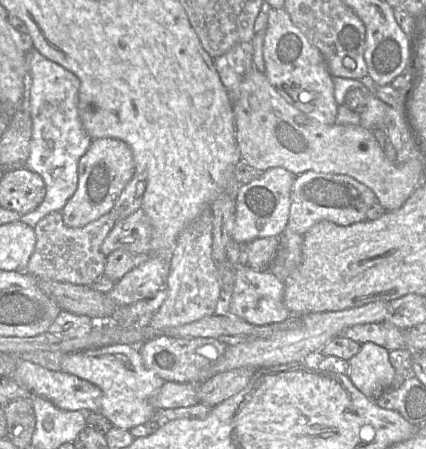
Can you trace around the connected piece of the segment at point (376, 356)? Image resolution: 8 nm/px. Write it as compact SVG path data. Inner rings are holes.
M373 342L361 344L359 352L348 362L348 378L370 399L378 398L395 382L395 370L389 361L389 351Z

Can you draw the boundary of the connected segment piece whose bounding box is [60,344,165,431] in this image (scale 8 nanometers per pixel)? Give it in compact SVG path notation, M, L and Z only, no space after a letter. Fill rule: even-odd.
M117 344L68 353L62 360L60 371L87 380L101 389L99 412L114 427L129 431L154 420L157 410L150 404L150 398L160 390L165 381L144 365L137 346Z

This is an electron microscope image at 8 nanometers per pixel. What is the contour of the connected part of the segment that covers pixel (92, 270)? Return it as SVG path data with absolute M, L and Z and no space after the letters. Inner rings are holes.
M114 207L107 214L83 227L67 226L59 211L47 214L33 228L36 234L36 245L26 271L38 279L91 285L104 275L107 256L102 253L101 245L115 224Z

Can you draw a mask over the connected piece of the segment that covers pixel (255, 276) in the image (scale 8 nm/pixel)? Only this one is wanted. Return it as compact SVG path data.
M247 265L236 267L228 315L259 326L283 322L291 315L283 302L284 290L284 283L268 270L256 271Z

